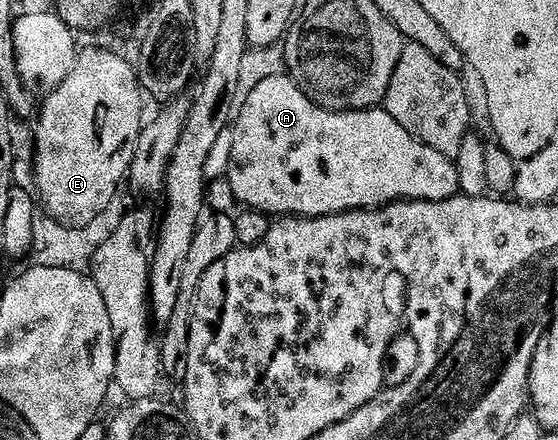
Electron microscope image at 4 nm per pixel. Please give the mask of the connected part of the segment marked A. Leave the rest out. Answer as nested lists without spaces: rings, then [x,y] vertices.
[[[288,73],[280,74],[279,76],[271,76],[271,80],[263,80],[263,84],[258,84],[258,86],[255,87],[255,92],[251,92],[251,96],[247,96],[247,104],[243,104],[243,108],[236,111],[235,125],[232,127],[231,132],[235,136],[235,148],[231,148],[231,164],[229,165],[229,172],[227,175],[229,190],[242,202],[240,204],[242,207],[256,210],[259,214],[292,216],[294,218],[330,218],[333,214],[347,214],[350,210],[375,210],[382,206],[391,206],[395,202],[442,202],[448,198],[458,197],[459,194],[459,172],[457,171],[456,161],[445,156],[443,152],[437,152],[435,148],[428,147],[427,144],[413,136],[411,132],[407,132],[402,124],[399,124],[398,120],[393,119],[384,108],[374,108],[372,110],[324,110],[321,106],[316,106],[315,103],[293,83],[293,79],[289,77]]]

